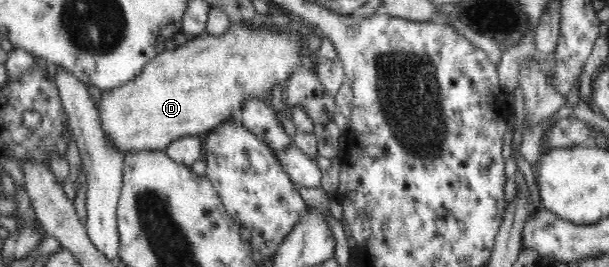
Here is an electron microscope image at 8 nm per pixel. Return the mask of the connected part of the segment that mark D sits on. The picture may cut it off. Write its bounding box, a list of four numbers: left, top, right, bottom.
[95,18,312,152]

